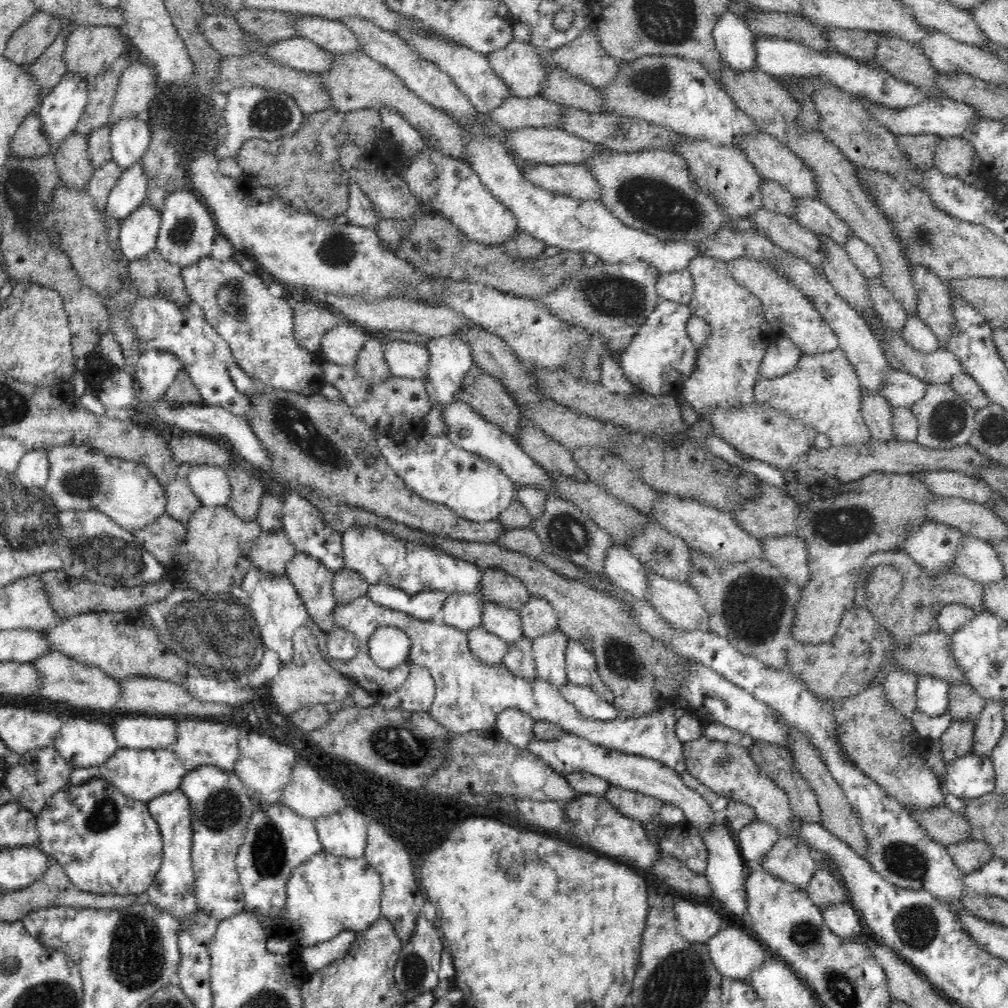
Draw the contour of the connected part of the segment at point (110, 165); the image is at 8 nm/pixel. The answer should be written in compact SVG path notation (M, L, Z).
M114 159L104 163L100 168L95 169L87 184L87 191L92 199L93 206L100 212L104 212L108 197L116 186L122 169Z

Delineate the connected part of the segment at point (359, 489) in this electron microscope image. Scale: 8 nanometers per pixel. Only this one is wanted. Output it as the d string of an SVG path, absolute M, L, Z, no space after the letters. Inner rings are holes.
M260 384L258 387L259 392L248 398L252 410L246 416L252 426L252 431L256 433L258 441L263 444L270 457L270 472L277 477L281 477L291 484L299 484L303 488L309 488L315 494L323 494L326 498L332 498L342 504L365 508L368 512L388 517L394 522L410 528L452 540L496 543L506 531L505 526L497 519L483 523L466 520L445 505L433 503L416 495L412 489L406 486L405 480L402 480L392 470L382 455L382 451L377 445L374 430L362 420L358 420L357 416L350 412L344 400L329 400L318 391L306 396L294 391L274 390Z

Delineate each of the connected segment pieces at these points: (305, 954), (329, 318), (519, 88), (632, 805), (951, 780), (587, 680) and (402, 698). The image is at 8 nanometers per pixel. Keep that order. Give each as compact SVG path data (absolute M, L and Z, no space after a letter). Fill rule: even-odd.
M342 931L330 940L310 947L297 947L298 958L308 974L327 967L332 961L342 957L358 937L356 931Z
M318 301L296 303L293 314L293 330L299 346L313 353L321 349L322 338L344 322L343 317Z
M514 40L506 48L490 52L487 57L496 75L504 81L508 86L509 92L514 97L530 99L533 97L542 97L544 82L548 78L546 63L542 63L540 52L531 42Z
M610 785L603 797L623 816L638 819L654 846L660 844L671 828L661 820L660 812L665 804L663 801L615 785Z
M971 751L946 765L944 775L944 789L946 792L960 799L969 800L985 796L994 791L996 782L996 770L994 769L994 762L987 756L978 756Z
M569 639L565 652L568 680L575 685L590 687L602 699L613 704L613 692L601 681L595 655L578 641Z
M412 665L411 668L408 678L400 688L377 697L378 705L408 712L430 712L436 696L434 679L426 667Z

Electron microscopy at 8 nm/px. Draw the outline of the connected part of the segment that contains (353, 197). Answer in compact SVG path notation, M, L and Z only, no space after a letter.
M356 181L349 182L349 207L344 212L349 223L367 229L377 229L377 222L381 219L376 215L372 201L366 196Z

